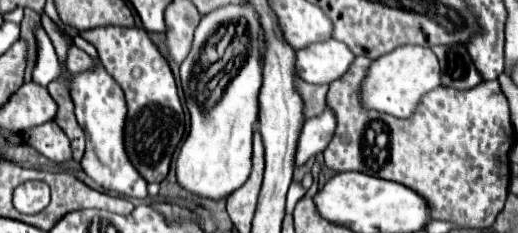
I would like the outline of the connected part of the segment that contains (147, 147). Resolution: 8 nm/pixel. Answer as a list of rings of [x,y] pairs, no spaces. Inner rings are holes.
[[[106,26],[80,32],[80,36],[96,46],[100,62],[124,90],[128,106],[124,144],[130,162],[146,182],[162,182],[168,174],[172,152],[184,134],[184,112],[166,58],[152,44],[144,28]]]

